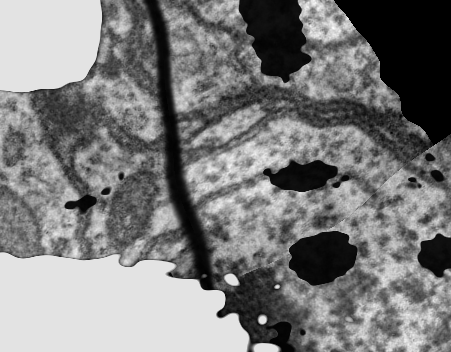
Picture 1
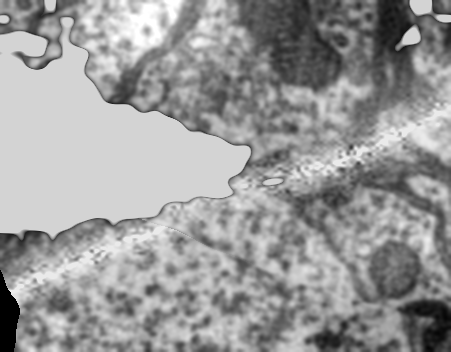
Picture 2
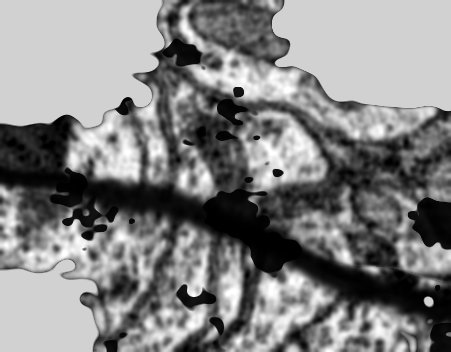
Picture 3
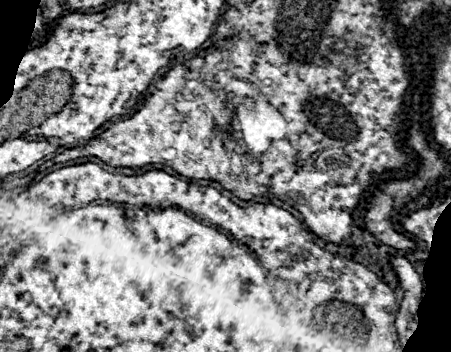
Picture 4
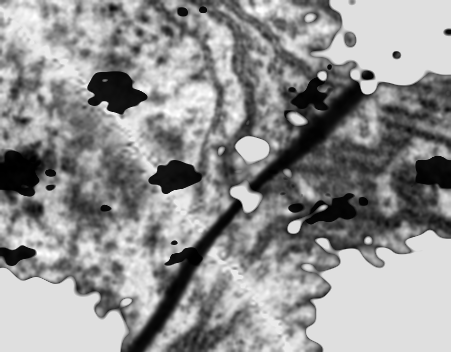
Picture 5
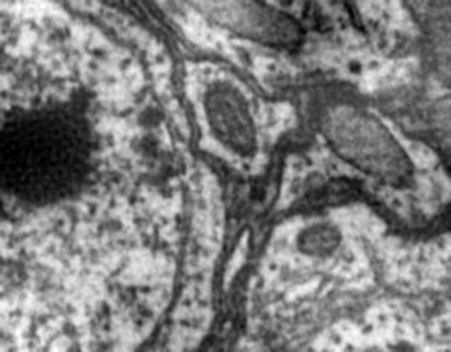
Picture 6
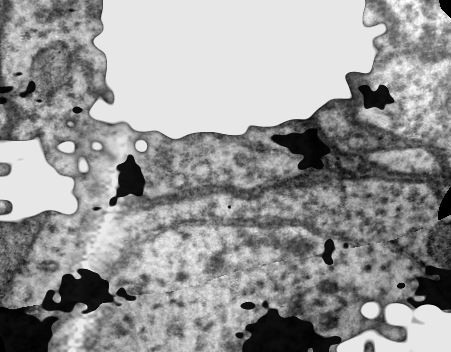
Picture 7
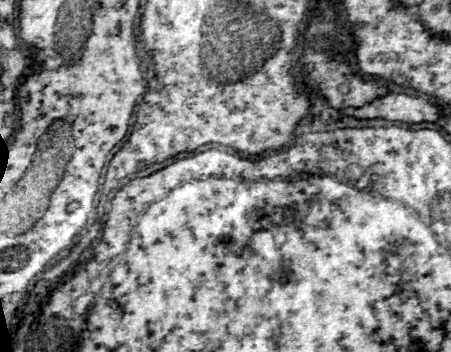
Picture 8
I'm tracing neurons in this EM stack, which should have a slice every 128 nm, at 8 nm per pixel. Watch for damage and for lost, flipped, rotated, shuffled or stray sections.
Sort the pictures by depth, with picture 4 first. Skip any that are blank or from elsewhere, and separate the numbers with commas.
4, 2, 7, 8, 5, 3, 1, 6

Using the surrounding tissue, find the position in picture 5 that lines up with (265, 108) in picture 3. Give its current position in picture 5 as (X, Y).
(337, 77)

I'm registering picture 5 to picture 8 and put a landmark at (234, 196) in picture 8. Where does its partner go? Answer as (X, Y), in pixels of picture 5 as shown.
(189, 138)

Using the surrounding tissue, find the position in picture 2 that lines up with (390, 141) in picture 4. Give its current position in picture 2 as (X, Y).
(388, 78)

